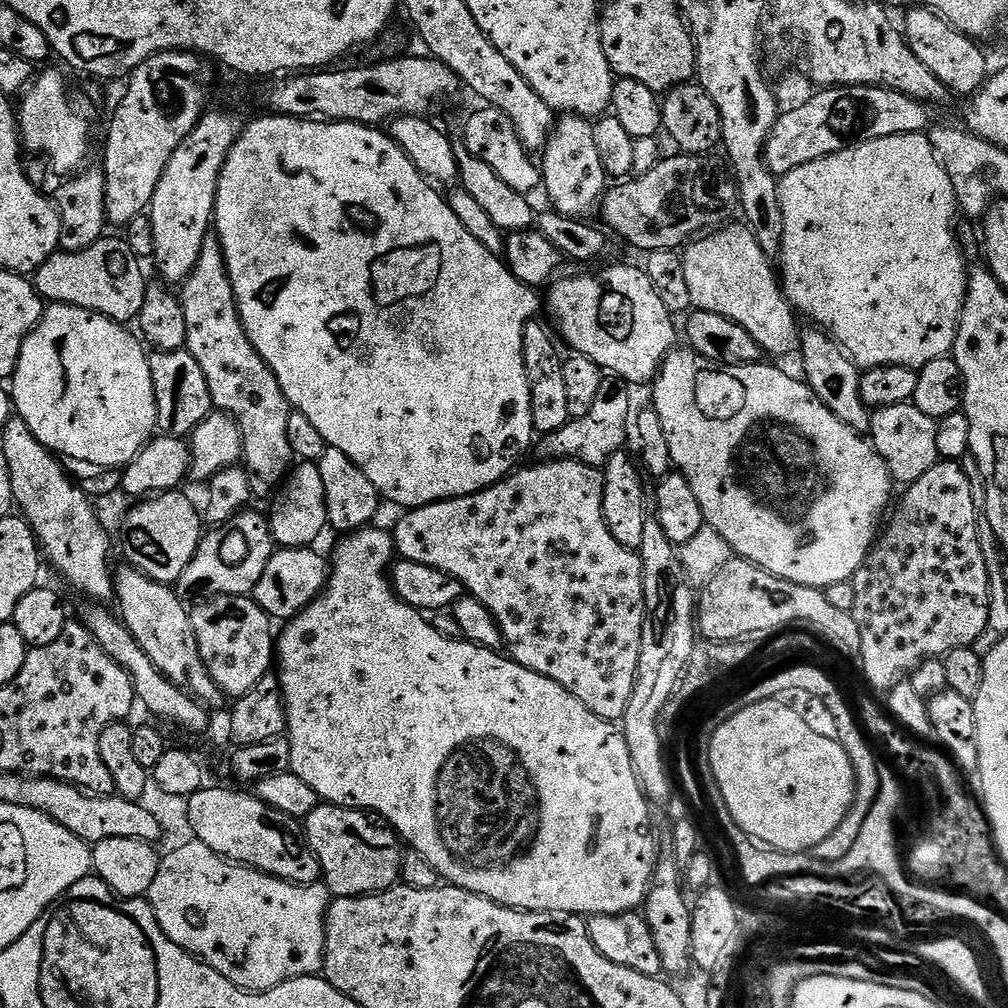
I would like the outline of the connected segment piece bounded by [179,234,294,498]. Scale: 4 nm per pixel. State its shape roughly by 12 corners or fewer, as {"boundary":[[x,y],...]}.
{"boundary":[[215,235],[184,279],[186,351],[242,430],[253,497],[294,464],[290,405]]}

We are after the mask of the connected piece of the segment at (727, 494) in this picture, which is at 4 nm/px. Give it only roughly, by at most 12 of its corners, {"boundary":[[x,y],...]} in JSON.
{"boundary":[[680,346],[650,391],[739,559],[851,581],[894,481],[803,379]]}

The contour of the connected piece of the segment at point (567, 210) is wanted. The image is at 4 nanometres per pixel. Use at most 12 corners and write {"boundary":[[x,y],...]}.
{"boundary":[[564,114],[538,172],[553,209],[591,217],[610,177],[591,119]]}

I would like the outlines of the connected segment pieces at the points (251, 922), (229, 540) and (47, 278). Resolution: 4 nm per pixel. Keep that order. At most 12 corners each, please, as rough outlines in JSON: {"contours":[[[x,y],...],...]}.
{"contours":[[[194,839],[146,897],[236,988],[324,970],[322,883]],[[269,517],[203,533],[178,599],[247,596],[274,551]],[[127,239],[57,250],[34,273],[53,304],[135,321],[149,281]]]}

